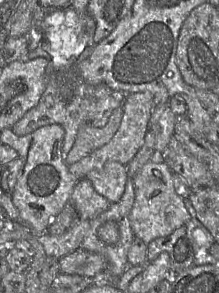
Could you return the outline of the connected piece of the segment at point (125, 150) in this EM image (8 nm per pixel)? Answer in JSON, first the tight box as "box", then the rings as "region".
{"box":[69,92,154,180],"region":[[[149,92],[127,94],[123,102],[123,116],[120,126],[112,139],[86,157],[69,166],[70,173],[80,180],[95,169],[101,168],[108,161],[117,161],[125,166],[133,159],[144,142],[148,123],[154,108],[154,99]]]}

